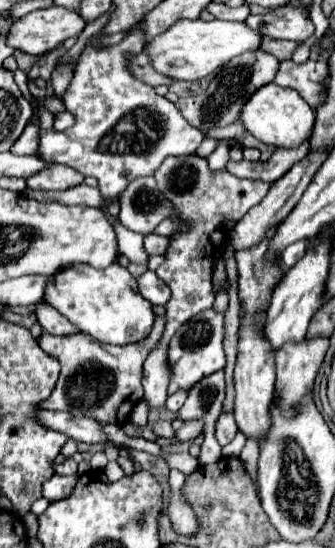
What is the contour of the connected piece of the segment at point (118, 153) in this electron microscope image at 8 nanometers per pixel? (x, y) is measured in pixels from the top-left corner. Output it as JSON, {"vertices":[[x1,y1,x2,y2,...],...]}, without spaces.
{"vertices":[[139,28,127,30,127,36,121,44,109,46,103,50,93,50,87,48,77,64,75,78,63,96,65,108,75,114,77,122,73,128,67,128,65,132,55,132,55,130,41,130,41,144,37,156,47,160,49,164,65,164,81,172,83,176,95,176,99,180,99,188,103,196,113,198,119,192,127,188,129,182,133,182,139,176,153,176,155,170,161,166,161,162,167,156,189,156,195,154,199,144,203,142,203,132,195,130,183,114,177,110,173,102,167,98,155,94,155,88,145,84,143,80,135,78,133,72,127,68,127,58,129,52,143,52,143,34]]}

